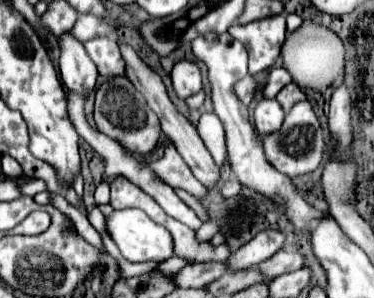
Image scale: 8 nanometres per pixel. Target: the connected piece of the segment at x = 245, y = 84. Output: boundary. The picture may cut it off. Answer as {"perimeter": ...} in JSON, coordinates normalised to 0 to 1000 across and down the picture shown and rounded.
{"perimeter":[[[660,252],[660,265],[644,265],[628,292],[623,292],[623,312],[634,319],[634,332],[644,346],[671,346],[676,332],[676,312],[682,312],[682,265],[671,252]]]}

